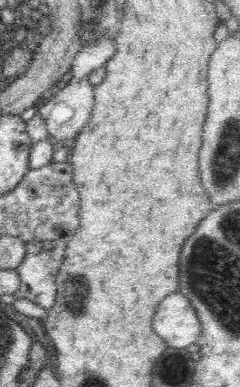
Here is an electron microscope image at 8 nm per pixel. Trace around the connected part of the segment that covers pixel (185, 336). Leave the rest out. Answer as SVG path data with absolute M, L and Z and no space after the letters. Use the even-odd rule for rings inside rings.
M175 292L159 304L153 316L153 330L171 348L187 348L191 344L197 344L201 323L189 300Z

